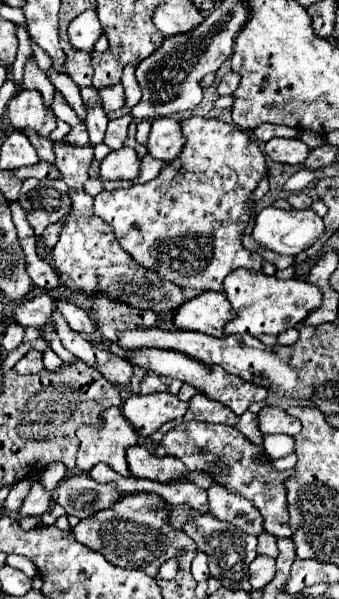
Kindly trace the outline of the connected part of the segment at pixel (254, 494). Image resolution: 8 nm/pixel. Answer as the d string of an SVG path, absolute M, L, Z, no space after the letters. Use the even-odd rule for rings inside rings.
M187 421L187 423L179 423L177 427L173 427L171 431L165 433L163 441L159 443L155 455L175 455L179 457L185 467L189 471L193 469L201 469L213 475L213 479L221 485L227 487L229 493L239 493L241 497L249 499L259 513L263 515L263 527L267 533L275 535L275 537L291 537L291 527L289 527L289 513L287 513L287 499L285 499L285 485L283 481L293 473L293 469L289 471L275 471L271 467L271 461L257 465L255 457L257 451L261 447L255 447L253 443L249 443L235 427L229 425L213 425L213 423L205 423L205 421ZM215 459L223 459L223 463L227 463L229 473L223 475L213 467Z

